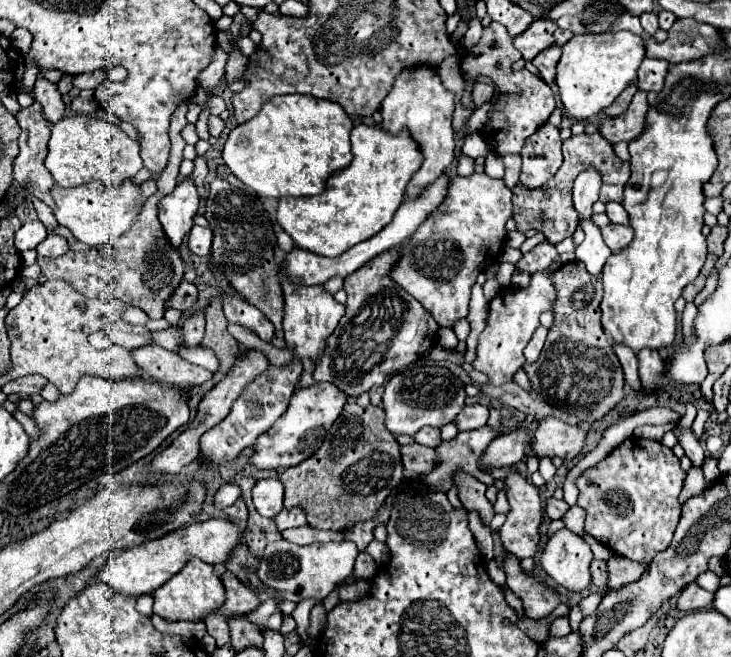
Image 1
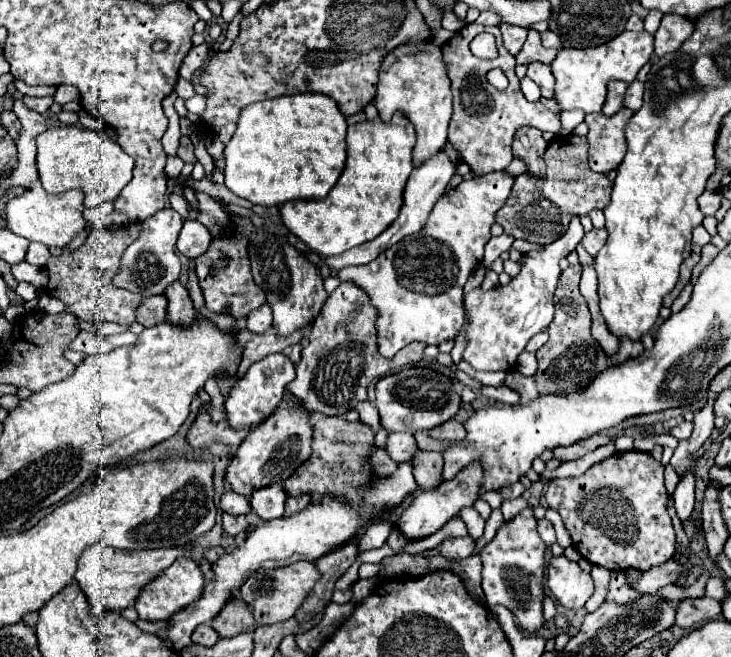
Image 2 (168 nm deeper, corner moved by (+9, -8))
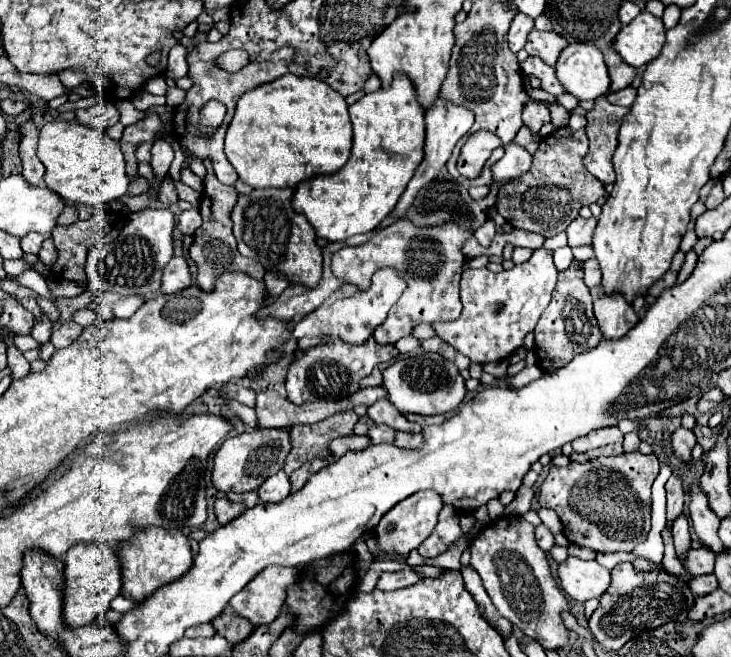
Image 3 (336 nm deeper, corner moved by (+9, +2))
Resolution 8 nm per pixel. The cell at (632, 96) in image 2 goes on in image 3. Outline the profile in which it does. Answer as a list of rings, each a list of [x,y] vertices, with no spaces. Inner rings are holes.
[[[623,88],[623,90],[617,90],[617,92],[607,92],[605,98],[611,102],[611,104],[617,104],[617,106],[631,106],[633,100],[637,96],[637,90],[635,88]]]

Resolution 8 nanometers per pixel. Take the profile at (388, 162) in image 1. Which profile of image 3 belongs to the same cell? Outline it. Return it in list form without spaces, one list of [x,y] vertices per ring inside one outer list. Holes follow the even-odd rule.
[[[395,74],[389,88],[379,88],[371,94],[365,94],[355,104],[349,106],[351,122],[353,122],[353,152],[349,162],[337,174],[321,174],[309,180],[303,180],[295,188],[293,208],[295,212],[305,214],[311,222],[319,238],[327,238],[331,242],[347,240],[355,234],[365,234],[375,230],[381,220],[395,208],[399,196],[403,194],[405,186],[413,178],[417,166],[423,160],[423,146],[425,146],[425,108],[417,100],[415,86],[407,74]]]

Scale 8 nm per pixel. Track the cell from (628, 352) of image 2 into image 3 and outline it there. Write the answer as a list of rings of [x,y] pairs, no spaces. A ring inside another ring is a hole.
[[[621,292],[601,294],[595,298],[593,306],[595,306],[595,318],[599,322],[599,330],[607,340],[621,338],[625,332],[629,332],[629,328],[637,324],[637,314]]]

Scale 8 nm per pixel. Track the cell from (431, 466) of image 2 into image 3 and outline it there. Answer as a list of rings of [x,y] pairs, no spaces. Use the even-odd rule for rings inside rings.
[[[395,432],[395,446],[401,448],[419,448],[423,436],[421,434],[409,434],[409,432]]]

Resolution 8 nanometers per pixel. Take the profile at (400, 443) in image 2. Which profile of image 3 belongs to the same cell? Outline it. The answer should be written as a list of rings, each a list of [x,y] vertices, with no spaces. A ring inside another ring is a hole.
[[[373,424],[367,432],[371,444],[391,444],[393,442],[393,436],[395,436],[395,430],[385,426],[385,424]]]

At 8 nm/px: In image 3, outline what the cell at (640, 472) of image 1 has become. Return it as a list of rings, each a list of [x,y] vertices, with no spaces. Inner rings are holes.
[[[629,452],[613,458],[595,458],[585,464],[571,462],[565,468],[553,466],[539,490],[539,504],[557,512],[563,534],[571,544],[591,548],[593,552],[631,552],[639,542],[647,538],[651,526],[651,484],[659,474],[659,460],[655,454]]]

